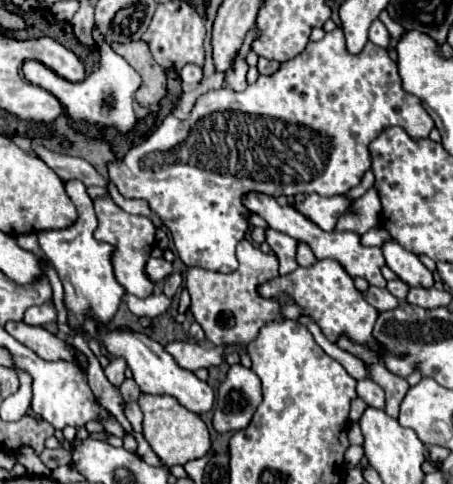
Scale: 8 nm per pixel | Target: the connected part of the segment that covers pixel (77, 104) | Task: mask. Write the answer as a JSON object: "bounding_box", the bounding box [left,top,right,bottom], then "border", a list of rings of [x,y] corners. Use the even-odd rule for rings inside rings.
{"bounding_box":[22,42,142,134],"border":[[[104,42],[99,46],[99,53],[100,67],[98,72],[92,72],[82,82],[74,82],[74,84],[64,80],[64,78],[60,78],[60,76],[56,76],[50,68],[46,68],[44,64],[34,62],[34,60],[28,60],[22,66],[22,70],[24,70],[24,76],[32,84],[52,92],[62,102],[62,106],[64,106],[64,110],[66,110],[70,120],[92,124],[98,130],[116,128],[116,132],[128,134],[136,124],[136,116],[134,116],[132,104],[134,104],[134,94],[140,88],[142,80],[136,74],[136,70],[124,58],[114,52],[108,43]],[[100,70],[102,70],[102,74],[100,74]],[[96,98],[104,98],[104,100],[96,100]]]}

